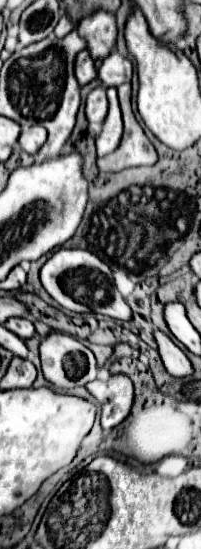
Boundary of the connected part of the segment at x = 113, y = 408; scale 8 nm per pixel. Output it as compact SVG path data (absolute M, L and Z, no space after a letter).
M112 374L106 382L92 380L90 384L86 384L86 388L100 402L104 430L118 426L130 414L134 390L132 380L126 374Z

